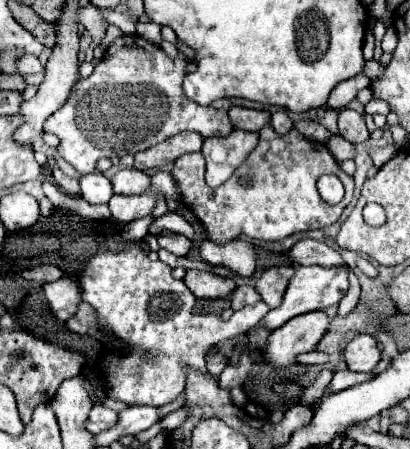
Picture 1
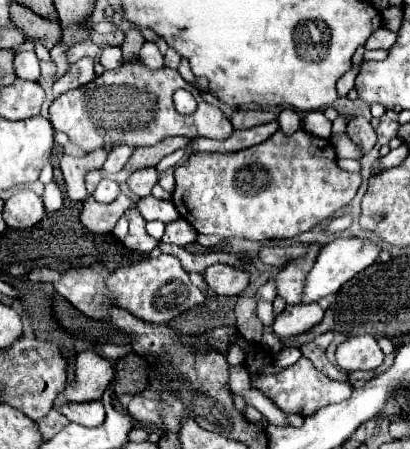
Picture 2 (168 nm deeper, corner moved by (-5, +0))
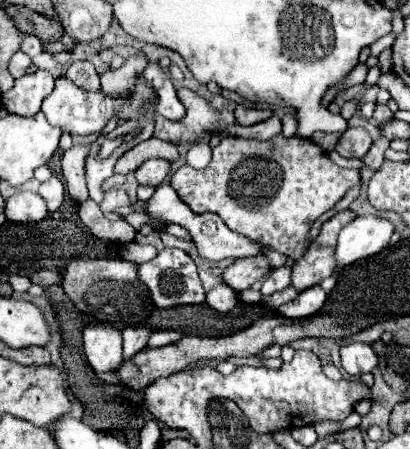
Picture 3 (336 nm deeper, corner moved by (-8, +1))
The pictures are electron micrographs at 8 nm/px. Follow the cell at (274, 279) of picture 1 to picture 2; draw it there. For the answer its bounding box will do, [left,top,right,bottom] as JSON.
[277,242,321,304]

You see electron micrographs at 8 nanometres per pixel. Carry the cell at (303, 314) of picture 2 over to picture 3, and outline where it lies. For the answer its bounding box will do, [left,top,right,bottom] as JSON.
[278,287,326,319]

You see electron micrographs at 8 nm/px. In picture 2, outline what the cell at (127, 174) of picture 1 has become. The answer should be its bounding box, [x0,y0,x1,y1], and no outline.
[127,168,159,198]

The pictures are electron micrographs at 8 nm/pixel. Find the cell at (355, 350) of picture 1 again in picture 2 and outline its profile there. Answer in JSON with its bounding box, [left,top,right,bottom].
[337,334,383,372]

